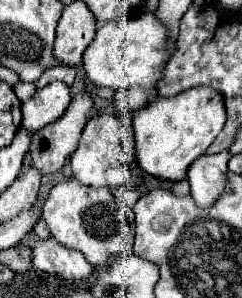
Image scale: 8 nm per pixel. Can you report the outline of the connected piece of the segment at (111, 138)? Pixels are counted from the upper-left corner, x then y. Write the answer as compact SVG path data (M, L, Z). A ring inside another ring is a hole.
M109 114L93 116L83 128L79 148L71 154L73 176L85 186L93 186L93 188L123 186L131 178L129 166L133 162L133 146L135 146L133 134L115 116Z

